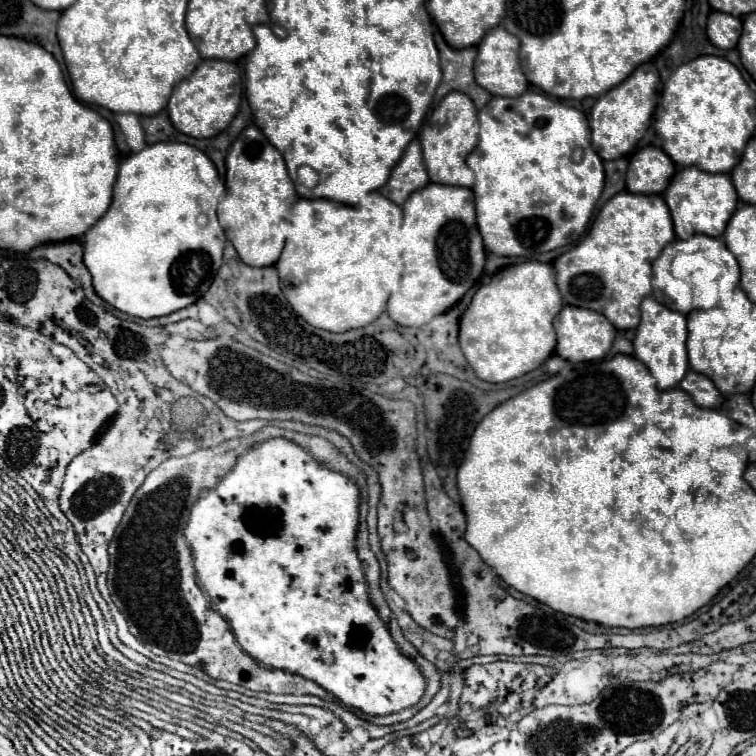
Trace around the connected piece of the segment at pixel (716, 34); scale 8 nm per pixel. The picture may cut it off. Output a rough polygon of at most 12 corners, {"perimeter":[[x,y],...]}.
{"perimeter":[[714,11],[708,37],[720,49],[734,49],[742,21]]}

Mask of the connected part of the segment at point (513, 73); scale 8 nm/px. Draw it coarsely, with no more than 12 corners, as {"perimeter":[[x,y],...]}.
{"perimeter":[[502,25],[480,41],[474,79],[490,95],[528,89],[520,39]]}

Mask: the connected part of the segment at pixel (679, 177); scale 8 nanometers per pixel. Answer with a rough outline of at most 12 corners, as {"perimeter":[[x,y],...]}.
{"perimeter":[[682,167],[664,193],[674,231],[720,237],[738,197],[730,175]]}

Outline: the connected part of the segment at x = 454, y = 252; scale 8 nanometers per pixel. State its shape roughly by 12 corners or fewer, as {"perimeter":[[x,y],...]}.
{"perimeter":[[466,187],[404,203],[404,327],[448,311],[484,271]]}

